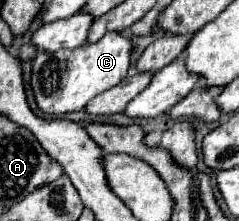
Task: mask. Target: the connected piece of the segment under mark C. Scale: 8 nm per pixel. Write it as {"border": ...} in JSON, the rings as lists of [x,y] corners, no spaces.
{"border":[[[106,33],[100,41],[84,43],[78,49],[60,49],[58,53],[38,51],[38,55],[34,57],[30,79],[38,107],[44,113],[54,115],[80,111],[82,107],[86,107],[90,99],[118,85],[128,75],[130,55],[132,55],[132,37],[122,33]]]}

